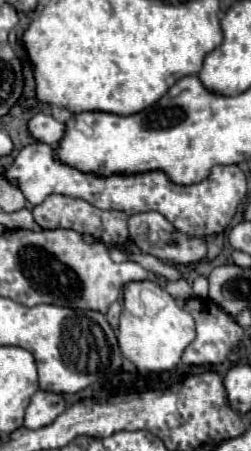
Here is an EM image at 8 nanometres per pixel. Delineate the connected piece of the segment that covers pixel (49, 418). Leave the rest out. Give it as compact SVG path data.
M36 391L26 409L24 425L28 429L38 429L38 427L50 425L64 409L66 409L66 401L62 395L48 393L48 391Z

